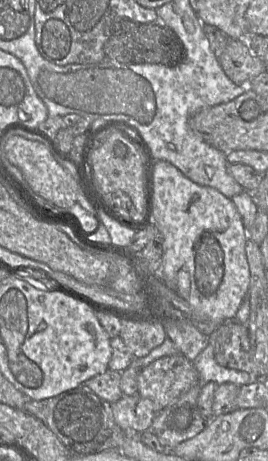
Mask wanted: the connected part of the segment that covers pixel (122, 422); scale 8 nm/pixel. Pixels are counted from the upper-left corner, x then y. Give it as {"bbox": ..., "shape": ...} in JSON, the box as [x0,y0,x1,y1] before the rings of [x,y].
{"bbox":[112,393,156,435],"shape":[[[138,393],[122,396],[112,404],[116,424],[126,434],[140,435],[150,429],[156,415],[152,402]]]}

